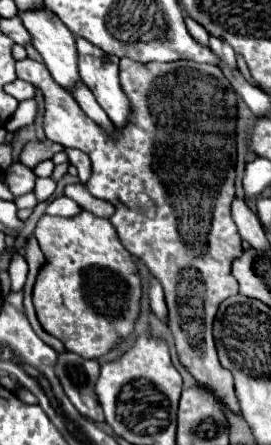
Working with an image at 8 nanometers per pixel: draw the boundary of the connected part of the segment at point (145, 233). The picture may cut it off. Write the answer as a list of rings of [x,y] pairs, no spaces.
[[[31,58],[17,62],[17,78],[27,80],[41,88],[45,96],[45,134],[49,140],[63,144],[65,148],[79,148],[89,154],[93,162],[93,174],[85,182],[85,188],[103,200],[117,206],[117,214],[111,216],[113,226],[121,242],[133,256],[139,256],[153,276],[161,282],[165,290],[165,300],[169,308],[169,330],[175,336],[175,346],[181,364],[191,372],[191,376],[213,390],[223,404],[237,410],[237,398],[233,392],[233,376],[225,370],[217,358],[211,326],[219,304],[239,292],[239,284],[231,274],[231,264],[243,254],[241,236],[231,218],[231,202],[235,198],[235,160],[237,160],[237,96],[229,80],[223,76],[219,66],[197,64],[197,62],[135,62],[131,58],[121,58],[119,78],[125,94],[133,102],[133,122],[129,130],[117,132],[117,142],[109,142],[103,130],[91,122],[81,108],[77,108],[75,98],[53,82],[49,70]]]

